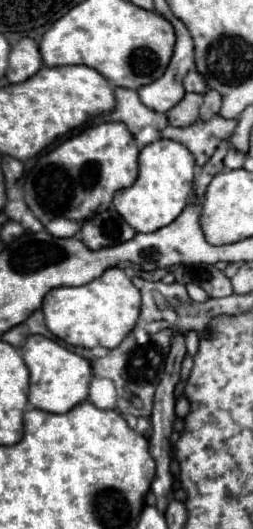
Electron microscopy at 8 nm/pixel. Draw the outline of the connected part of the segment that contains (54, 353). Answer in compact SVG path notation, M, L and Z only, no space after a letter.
M30 335L24 347L20 349L20 353L30 371L28 401L32 407L48 413L68 413L74 405L82 403L88 397L92 371L90 371L90 363L80 355L68 351L66 347L42 335Z

